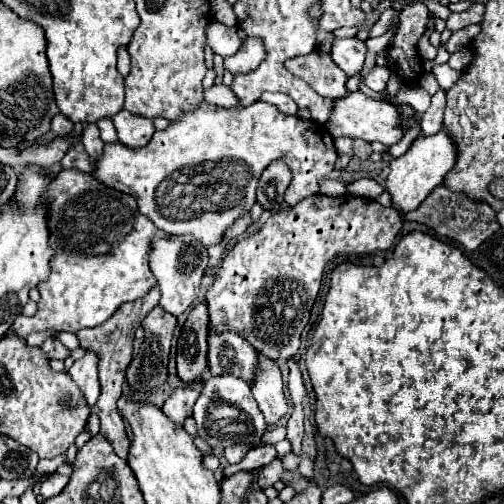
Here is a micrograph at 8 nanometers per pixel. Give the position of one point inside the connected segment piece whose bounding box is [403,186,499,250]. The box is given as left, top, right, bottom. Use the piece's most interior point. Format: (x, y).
(451, 214)

